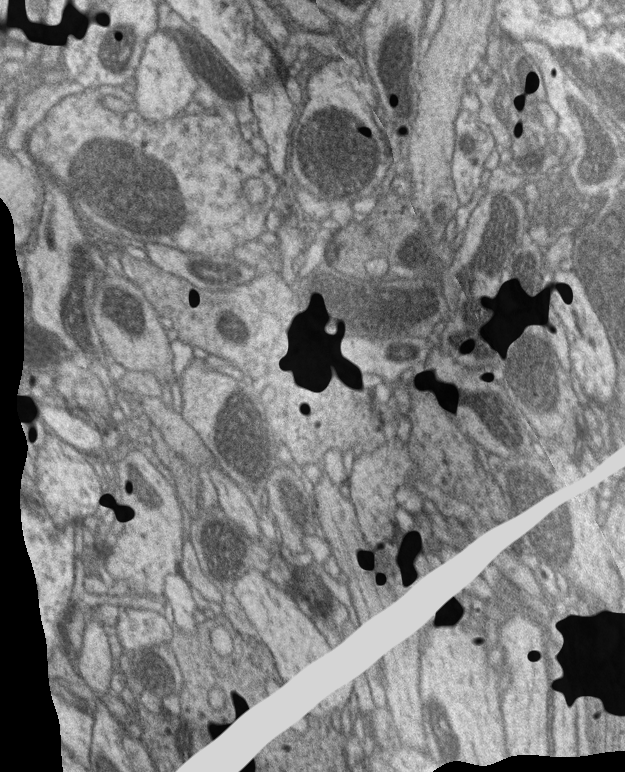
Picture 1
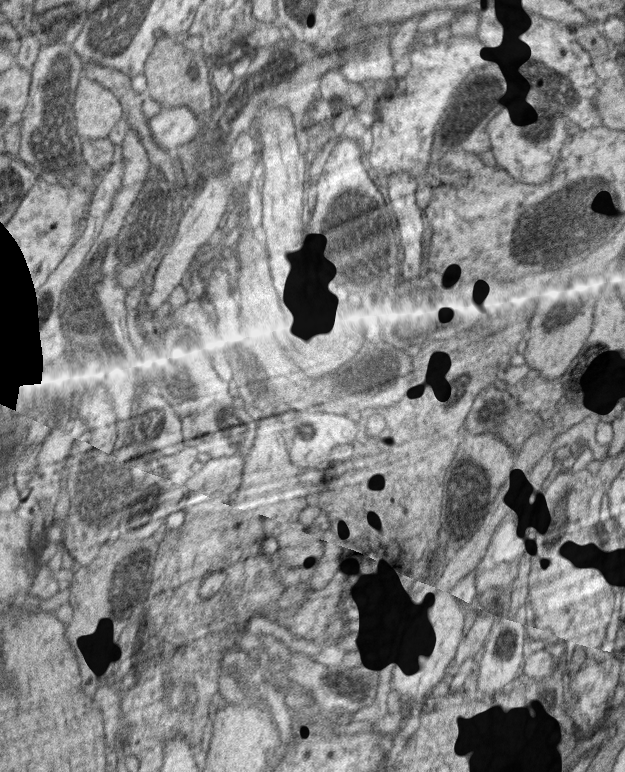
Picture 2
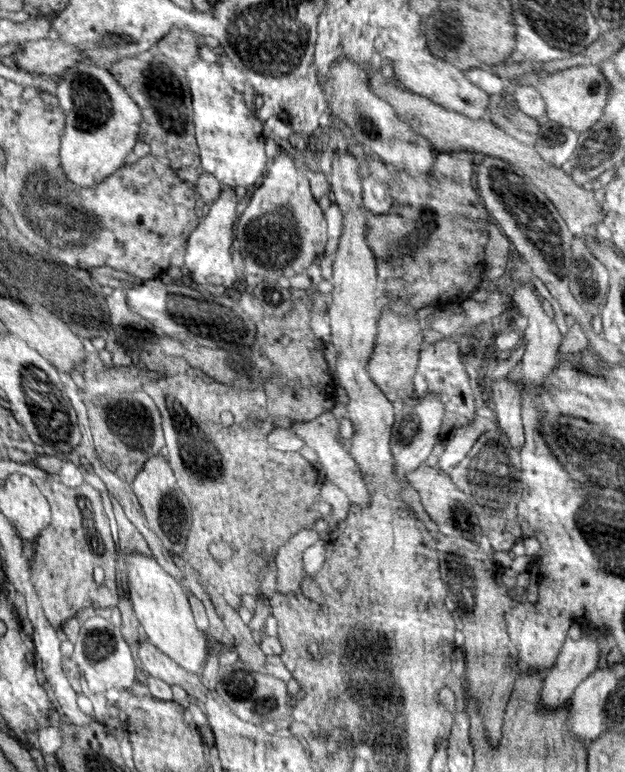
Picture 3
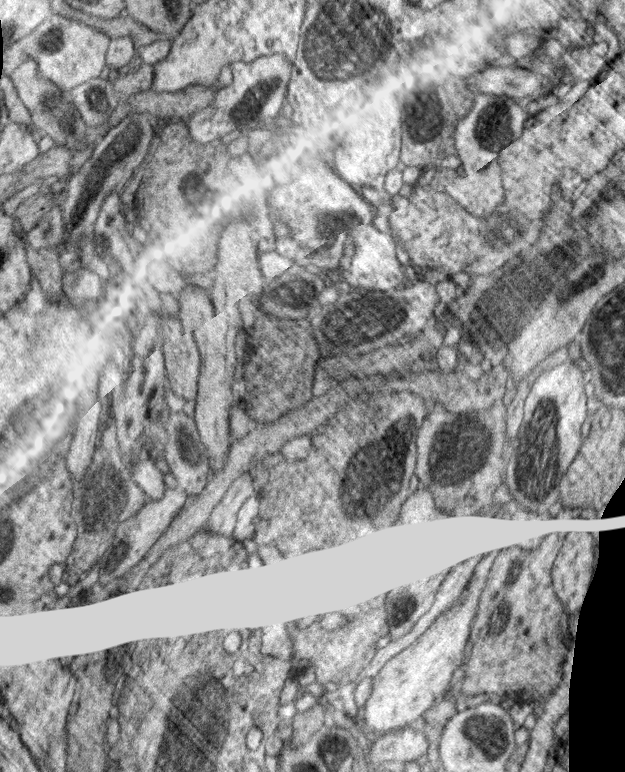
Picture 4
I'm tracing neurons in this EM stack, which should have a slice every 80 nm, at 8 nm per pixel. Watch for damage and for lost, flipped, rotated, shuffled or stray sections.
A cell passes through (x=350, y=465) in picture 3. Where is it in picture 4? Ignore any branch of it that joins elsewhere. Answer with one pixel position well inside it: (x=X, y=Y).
(x=221, y=522)

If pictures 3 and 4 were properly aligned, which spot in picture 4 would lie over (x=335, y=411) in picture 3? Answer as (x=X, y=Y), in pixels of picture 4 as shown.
(x=242, y=413)

